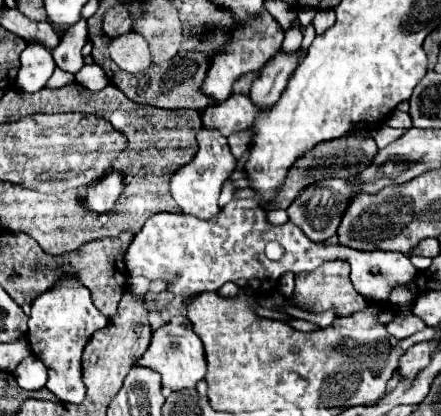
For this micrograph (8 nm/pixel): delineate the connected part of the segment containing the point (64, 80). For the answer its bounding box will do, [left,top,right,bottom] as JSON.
[45,68,75,90]

